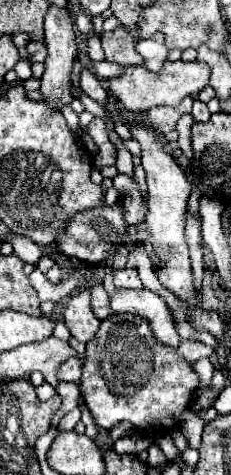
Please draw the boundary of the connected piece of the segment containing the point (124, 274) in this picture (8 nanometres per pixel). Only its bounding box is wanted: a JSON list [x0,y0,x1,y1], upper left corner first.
[113,269,141,289]

